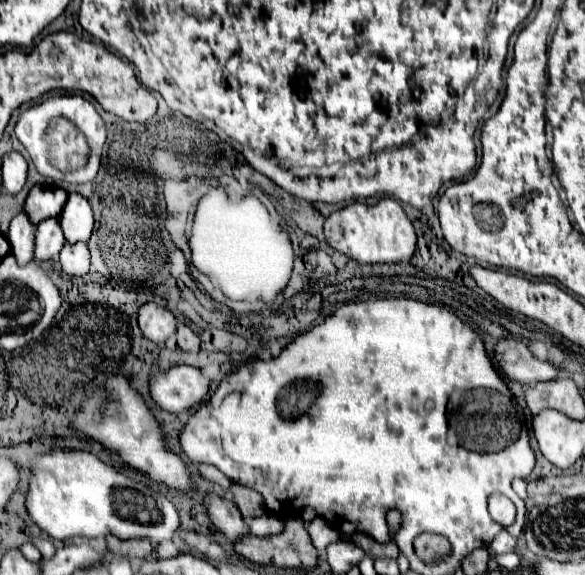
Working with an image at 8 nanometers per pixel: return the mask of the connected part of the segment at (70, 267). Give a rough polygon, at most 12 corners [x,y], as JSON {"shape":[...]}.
{"shape":[[66,242],[62,270],[76,276],[90,270],[88,244]]}

